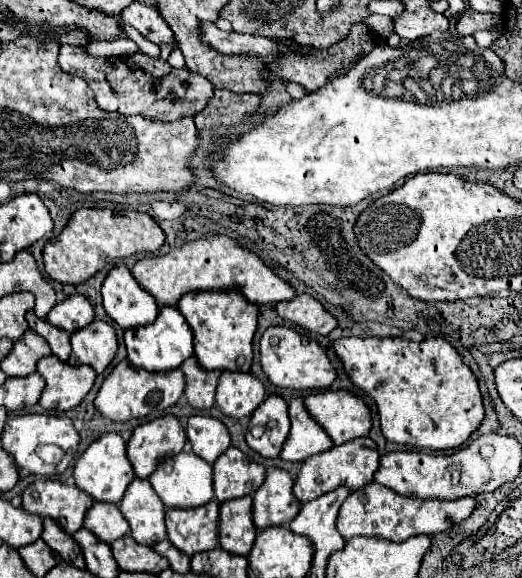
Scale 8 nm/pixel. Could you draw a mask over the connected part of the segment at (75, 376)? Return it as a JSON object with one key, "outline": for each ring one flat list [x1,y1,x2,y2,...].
{"outline":[[46,356,38,362,38,374,46,380,46,388,38,404,52,414,76,408,90,392,96,378,90,366,70,366,66,362,58,362,54,356]]}

